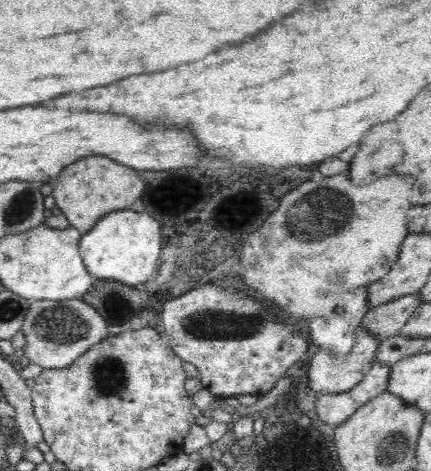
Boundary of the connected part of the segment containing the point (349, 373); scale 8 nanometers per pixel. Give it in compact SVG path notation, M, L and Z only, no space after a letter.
M359 327L356 330L356 342L346 354L319 349L309 360L310 366L307 370L309 387L317 391L317 394L340 393L353 388L363 380L365 374L375 365L376 353L381 342L381 338L369 333L369 330L365 329L365 327Z

